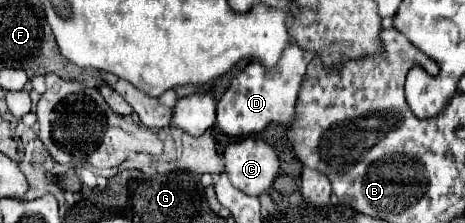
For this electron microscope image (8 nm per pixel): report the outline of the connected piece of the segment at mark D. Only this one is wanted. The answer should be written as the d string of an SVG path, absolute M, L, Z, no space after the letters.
M296 44L284 50L278 66L272 72L266 72L262 64L248 64L224 92L216 108L216 126L228 136L248 136L262 132L270 122L288 124L294 118L294 104L300 88L300 80L306 72L308 62L312 60L310 52L302 52Z

